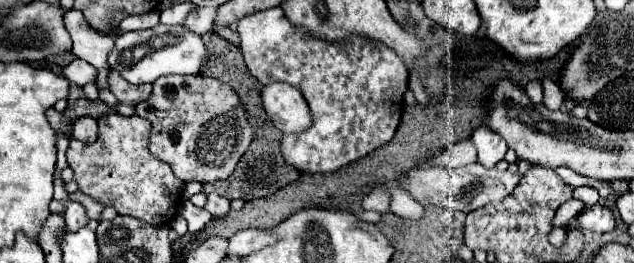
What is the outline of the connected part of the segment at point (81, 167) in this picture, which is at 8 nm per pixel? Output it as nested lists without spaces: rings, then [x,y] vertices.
[[[110,113],[98,119],[98,127],[100,135],[96,143],[84,145],[72,139],[66,151],[78,189],[104,207],[116,207],[120,215],[132,215],[150,225],[170,223],[180,205],[182,181],[174,177],[166,163],[150,155],[148,137],[152,123],[138,115],[122,117],[118,113]]]

